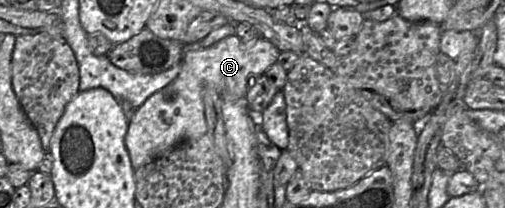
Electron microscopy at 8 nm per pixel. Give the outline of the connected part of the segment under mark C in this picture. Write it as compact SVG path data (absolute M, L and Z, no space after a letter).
M236 34L228 36L211 47L190 49L182 59L181 71L166 87L153 94L138 109L129 120L125 145L134 170L150 163L155 158L165 154L182 141L198 139L207 133L207 123L203 102L203 93L214 89L222 99L245 100L251 80L264 74L268 68L277 62L280 51L269 40L260 37L253 42L244 42Z

